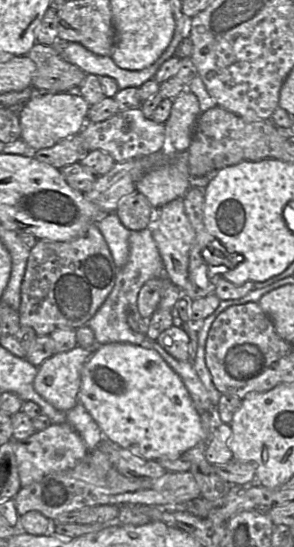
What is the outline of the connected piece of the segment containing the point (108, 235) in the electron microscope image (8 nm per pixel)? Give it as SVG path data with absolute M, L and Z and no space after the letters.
M116 213L104 214L95 225L109 247L117 270L121 269L128 261L131 231L121 223Z

